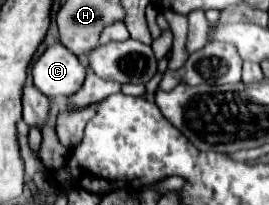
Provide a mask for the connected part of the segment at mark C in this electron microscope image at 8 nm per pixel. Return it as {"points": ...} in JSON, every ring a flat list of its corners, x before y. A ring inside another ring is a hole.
{"points":[[59,42,45,48,45,52,35,60,31,72,33,84,51,100,75,94,85,80,85,66]]}

